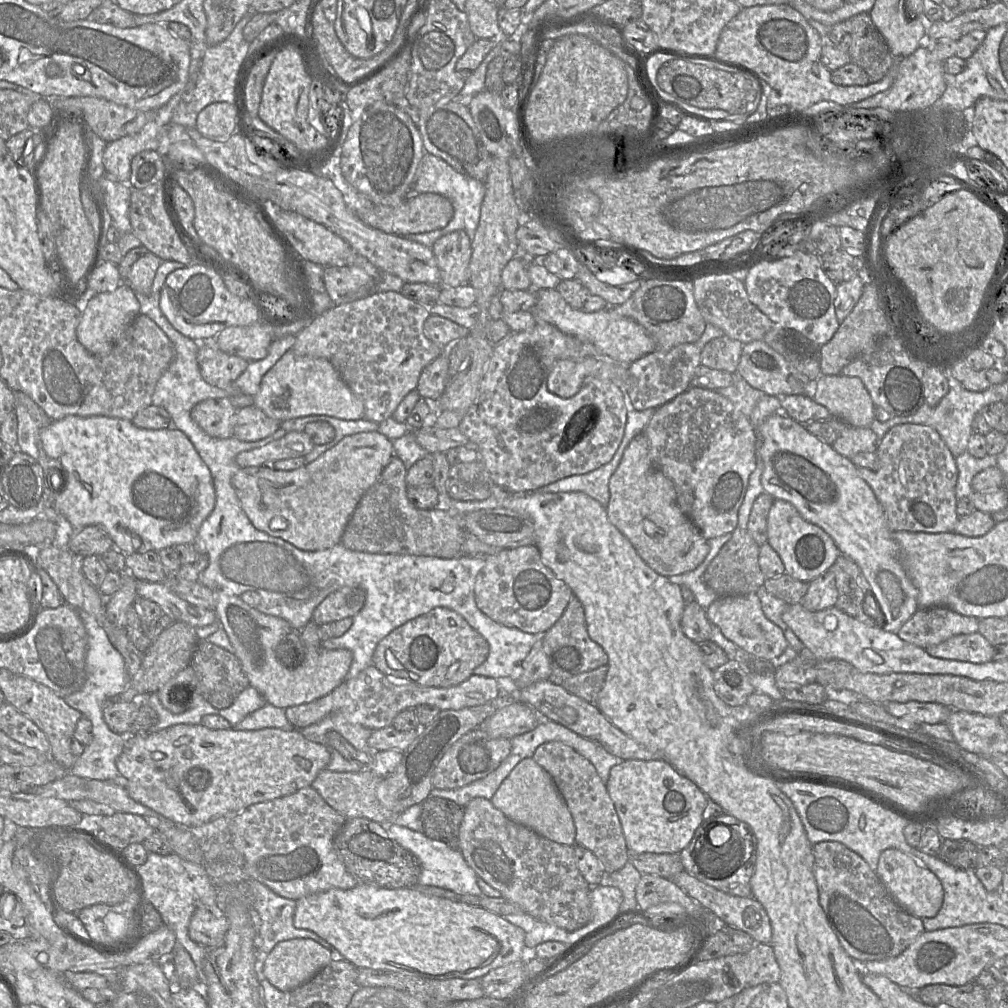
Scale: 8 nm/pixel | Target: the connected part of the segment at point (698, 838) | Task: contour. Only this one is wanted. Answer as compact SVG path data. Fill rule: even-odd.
M724 814L703 820L690 843L679 853L684 871L698 881L738 897L752 897L750 879L756 862L757 840L751 827Z

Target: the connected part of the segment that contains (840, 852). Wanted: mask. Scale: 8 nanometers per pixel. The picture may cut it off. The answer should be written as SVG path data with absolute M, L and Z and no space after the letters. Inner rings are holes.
M836 841L813 845L813 873L819 903L846 953L861 962L899 956L925 930L922 919L907 913L890 896L866 861Z

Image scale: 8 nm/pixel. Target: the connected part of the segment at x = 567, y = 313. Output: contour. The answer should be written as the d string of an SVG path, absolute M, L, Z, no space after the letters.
M556 288L536 290L536 305L528 311L533 312L537 320L550 323L563 333L572 335L583 343L591 343L603 356L608 356L621 363L630 365L656 349L651 336L634 320L616 314L612 307L592 313L573 309Z

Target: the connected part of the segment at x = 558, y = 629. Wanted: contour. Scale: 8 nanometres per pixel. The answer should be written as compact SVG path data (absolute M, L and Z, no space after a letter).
M573 596L559 620L541 636L543 650L551 665L551 682L561 685L570 677L588 672L608 664L608 656L603 648L588 635L584 608L580 600Z

